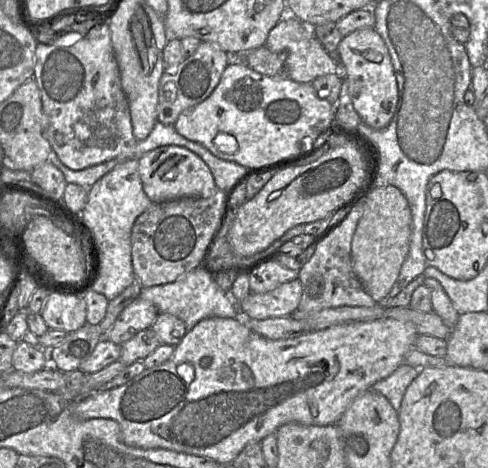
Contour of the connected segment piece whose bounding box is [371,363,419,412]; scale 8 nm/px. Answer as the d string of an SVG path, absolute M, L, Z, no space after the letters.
M402 363L390 376L373 384L371 389L385 396L398 412L408 386L418 375L417 368Z

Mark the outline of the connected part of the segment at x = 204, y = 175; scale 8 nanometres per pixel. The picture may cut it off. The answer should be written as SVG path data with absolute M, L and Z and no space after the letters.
M175 145L158 147L139 160L142 187L153 203L179 198L209 198L218 189L207 164L192 151Z

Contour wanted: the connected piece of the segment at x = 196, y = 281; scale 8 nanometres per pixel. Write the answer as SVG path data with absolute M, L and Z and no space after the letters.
M203 265L188 271L174 282L142 287L139 297L153 303L159 313L170 313L183 320L187 331L203 319L236 318L238 314L238 306L231 299L231 290L224 292L216 283L214 274Z

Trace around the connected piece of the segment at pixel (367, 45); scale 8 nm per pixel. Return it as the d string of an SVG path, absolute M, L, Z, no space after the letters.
M374 28L356 30L343 37L337 49L337 62L342 67L342 79L348 85L348 92L355 111L362 122L375 130L386 128L395 113L398 103L398 86L387 46Z

